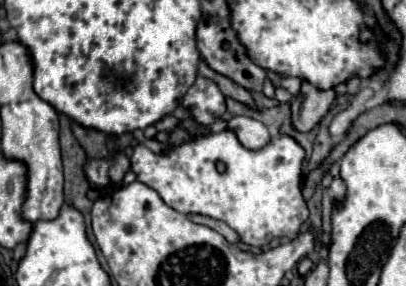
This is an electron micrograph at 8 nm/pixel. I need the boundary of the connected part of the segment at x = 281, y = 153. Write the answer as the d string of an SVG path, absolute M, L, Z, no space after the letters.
M225 129L221 133L213 133L207 137L195 137L179 147L165 149L165 153L153 153L149 147L137 145L131 155L131 171L137 175L137 181L155 189L159 197L175 211L185 215L201 213L201 215L219 219L227 223L233 231L237 231L243 243L253 247L265 247L275 237L297 235L301 225L309 217L307 203L301 195L303 157L305 157L303 147L287 135L277 135L259 151L249 151L241 147L233 131Z

